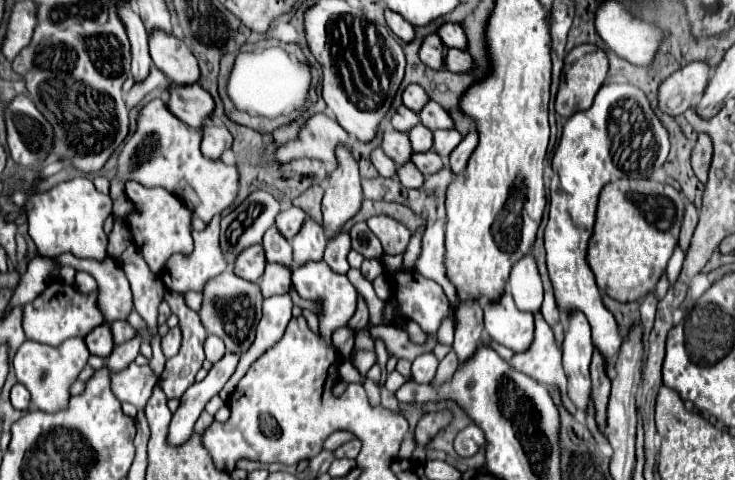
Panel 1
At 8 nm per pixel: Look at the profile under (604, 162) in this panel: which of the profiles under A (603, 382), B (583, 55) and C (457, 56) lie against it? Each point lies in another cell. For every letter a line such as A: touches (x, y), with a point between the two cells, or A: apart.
A: touches (603, 362)
B: touches (591, 103)
C: apart

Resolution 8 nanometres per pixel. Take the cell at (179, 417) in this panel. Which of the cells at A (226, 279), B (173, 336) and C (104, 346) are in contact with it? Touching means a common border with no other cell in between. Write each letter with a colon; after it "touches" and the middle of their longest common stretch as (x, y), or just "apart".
A: touches (233, 352)
B: apart
C: apart

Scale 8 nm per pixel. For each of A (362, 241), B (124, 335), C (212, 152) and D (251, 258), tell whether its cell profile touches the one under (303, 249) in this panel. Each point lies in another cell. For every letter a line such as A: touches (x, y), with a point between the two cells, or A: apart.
A: apart
B: apart
C: apart
D: apart

